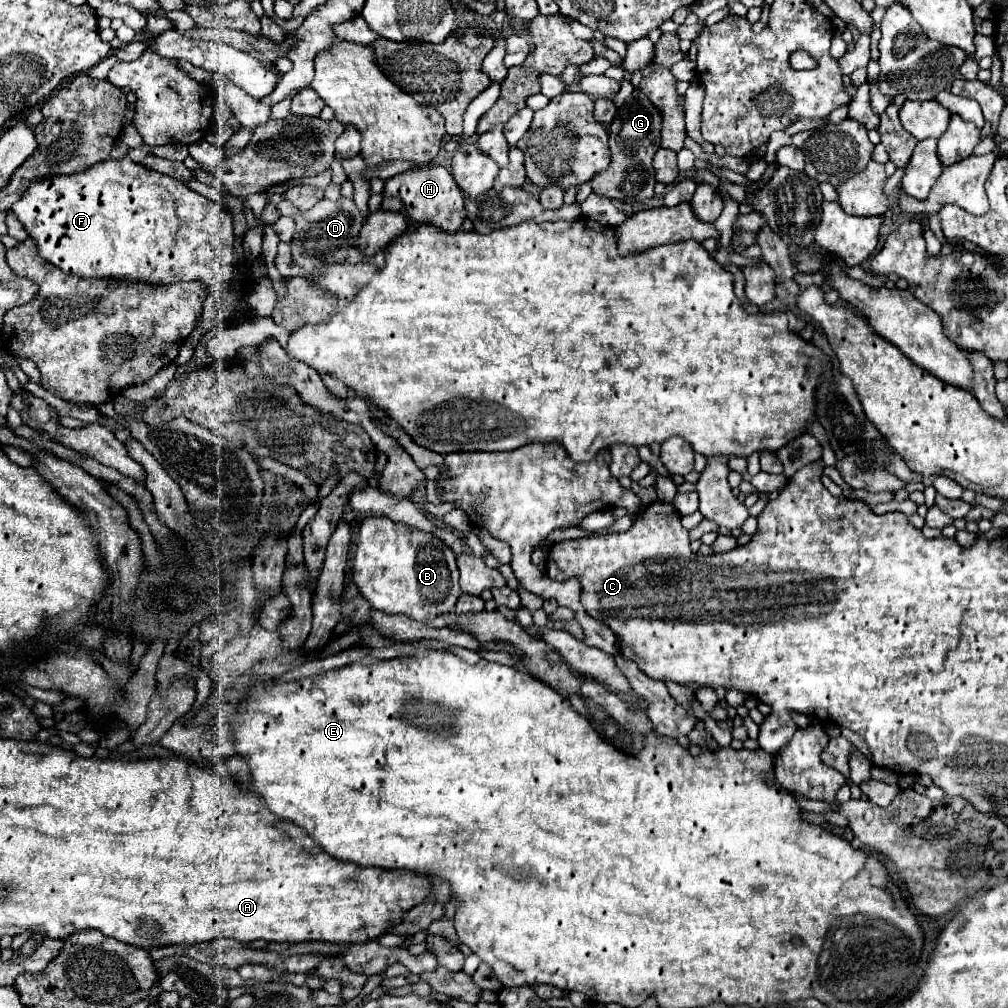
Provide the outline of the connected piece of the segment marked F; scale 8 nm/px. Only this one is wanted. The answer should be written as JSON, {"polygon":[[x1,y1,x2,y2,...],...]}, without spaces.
{"polygon":[[121,158,121,160,105,160,101,164,95,164,93,168,87,168,85,172,75,172,73,176,53,176,53,180,37,180,37,184,29,184,29,188,25,190,25,196,19,198,19,202,15,202,11,206,13,214,17,216,17,220,23,224,25,232,29,234,29,238,35,240,39,254,49,260,51,264,59,266,61,270,81,276,81,278,121,278,121,280,151,280,151,282,163,282,163,284,171,284,171,282,183,282,183,280,201,280,209,286,211,292,217,294,219,302,219,322,221,326,231,326,233,322,237,322,243,312,247,310,247,302,243,296,237,294,229,294,229,286,233,280,233,272,235,272,235,264,237,264,237,256,233,252,233,220,231,214,224,210,221,203,213,202,193,190,189,190,181,180,175,180,171,176,153,172,149,168,145,168,143,164,133,162,131,158]]}

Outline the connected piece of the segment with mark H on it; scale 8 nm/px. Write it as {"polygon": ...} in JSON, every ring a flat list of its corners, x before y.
{"polygon":[[423,166,413,168,407,172,401,172,385,182,385,194,397,196,405,204,405,212,411,220,419,224,433,224,443,228,445,232,455,232,461,228,461,222,465,220,465,208,463,208,463,194,457,186,453,174,443,166]]}

